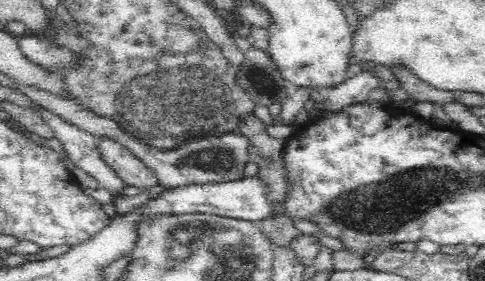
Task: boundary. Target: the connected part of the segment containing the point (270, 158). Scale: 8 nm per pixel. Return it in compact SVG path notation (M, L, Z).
M248 117L238 131L252 138L249 146L249 162L255 163L259 171L258 179L266 181L270 187L270 199L282 201L289 192L289 183L285 178L284 148L288 138L276 140L267 134L266 126L256 119Z

